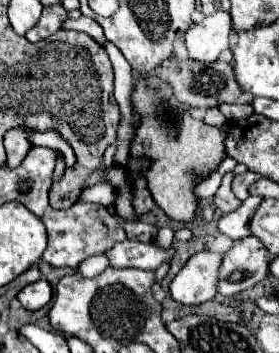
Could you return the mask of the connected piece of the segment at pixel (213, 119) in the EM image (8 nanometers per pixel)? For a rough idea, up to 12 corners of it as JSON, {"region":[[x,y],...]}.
{"region":[[218,107],[208,108],[204,121],[218,127],[226,119]]}

